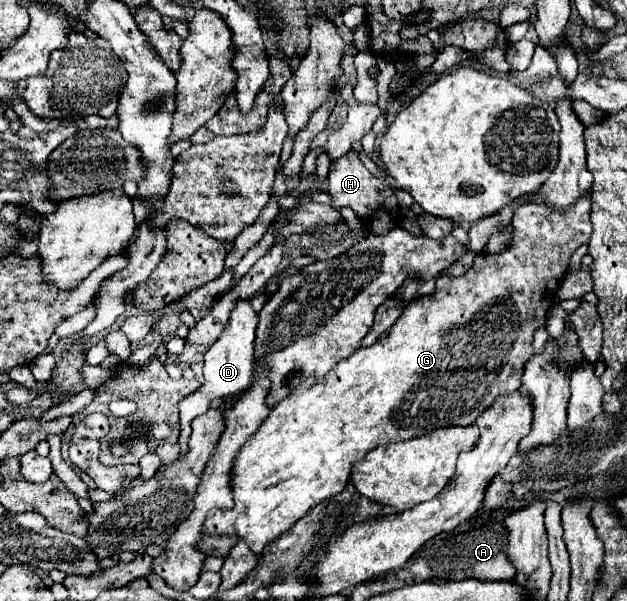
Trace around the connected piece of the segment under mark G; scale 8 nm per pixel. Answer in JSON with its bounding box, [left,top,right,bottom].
[203,195,591,555]

